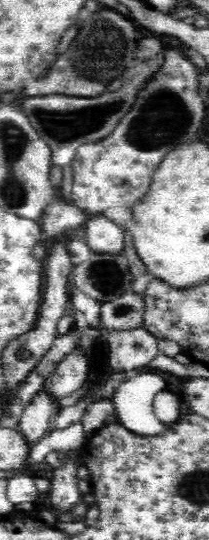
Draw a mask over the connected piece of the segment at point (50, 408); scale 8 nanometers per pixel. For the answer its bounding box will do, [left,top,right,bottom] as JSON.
[17,387,60,443]

